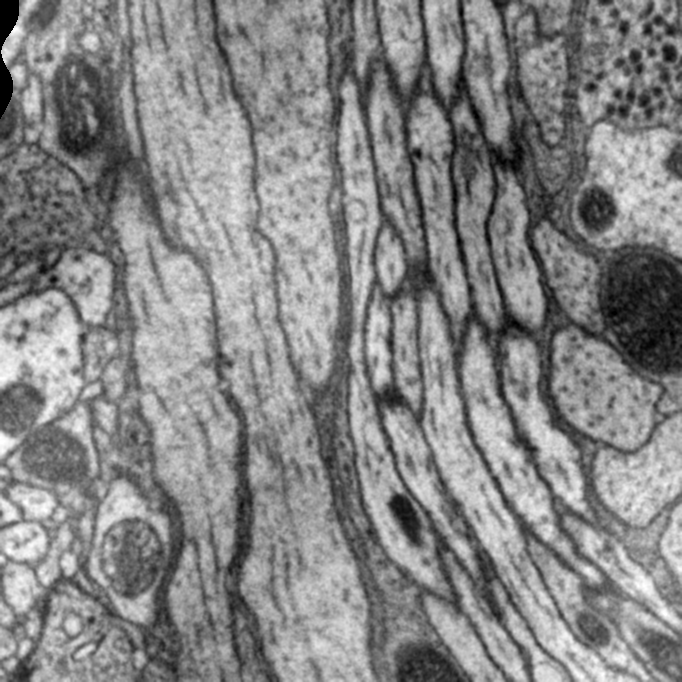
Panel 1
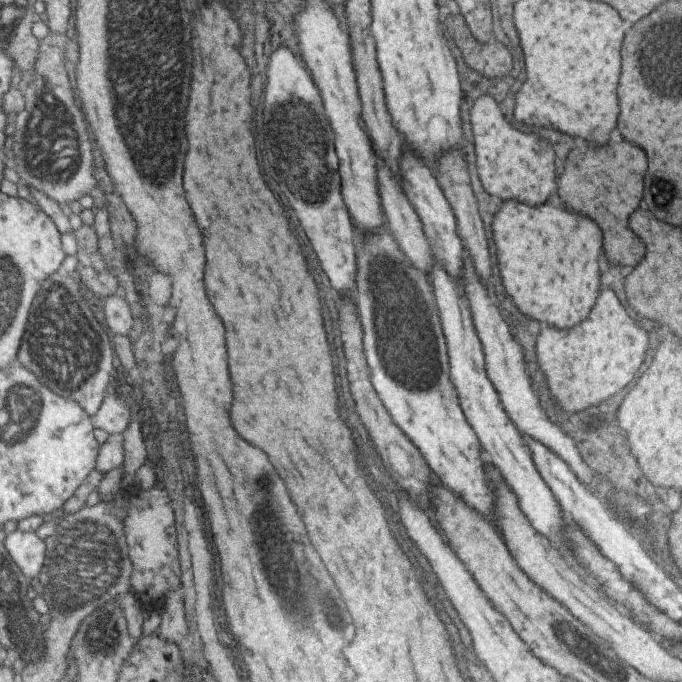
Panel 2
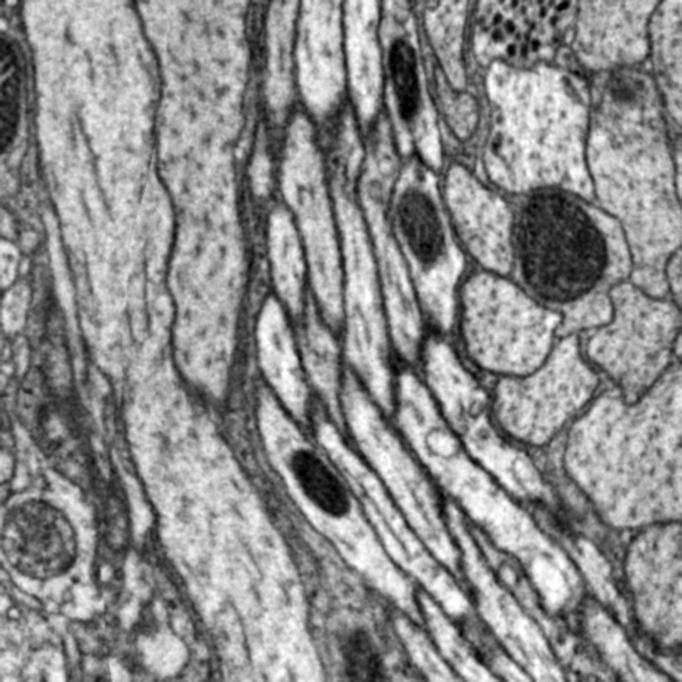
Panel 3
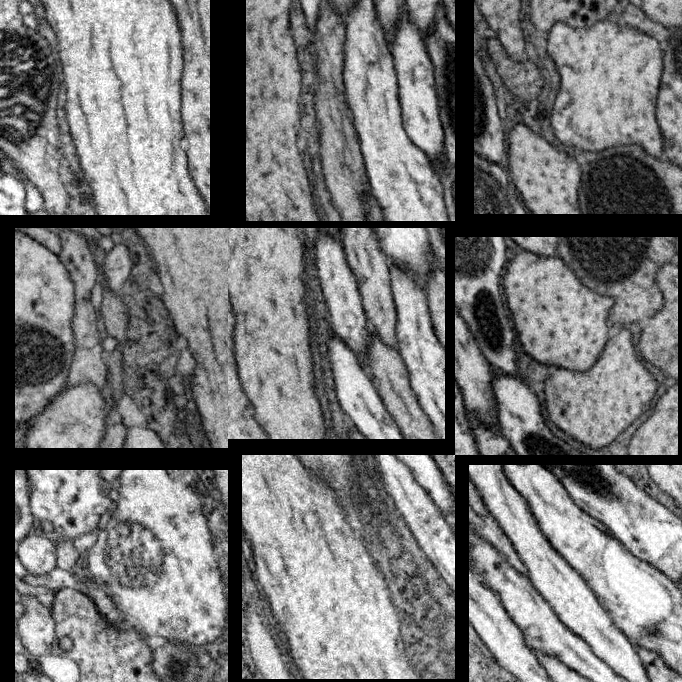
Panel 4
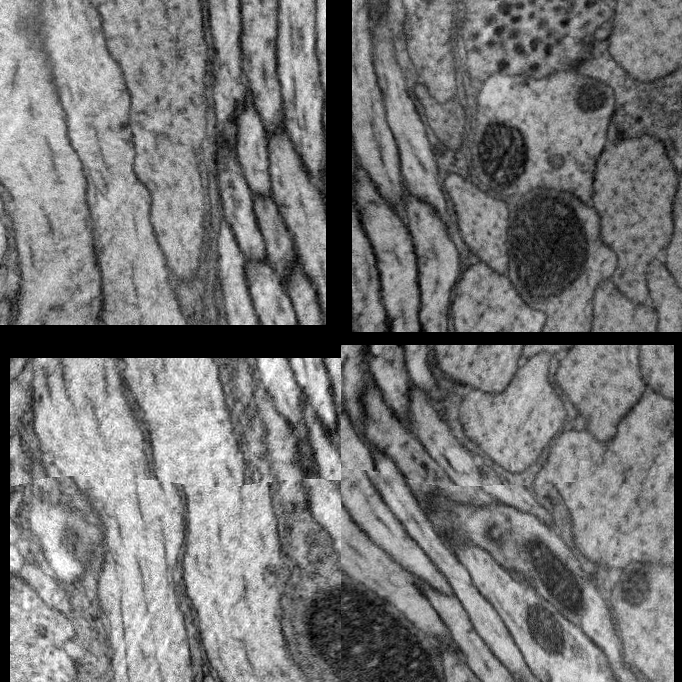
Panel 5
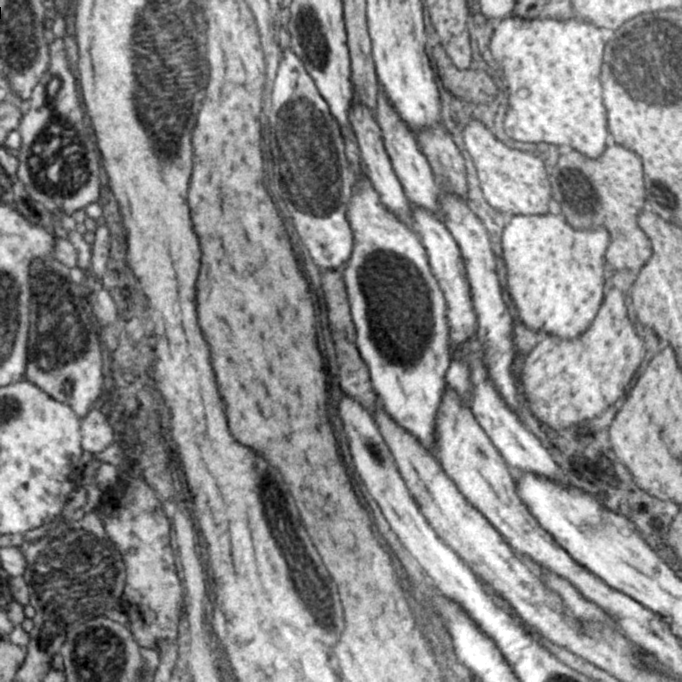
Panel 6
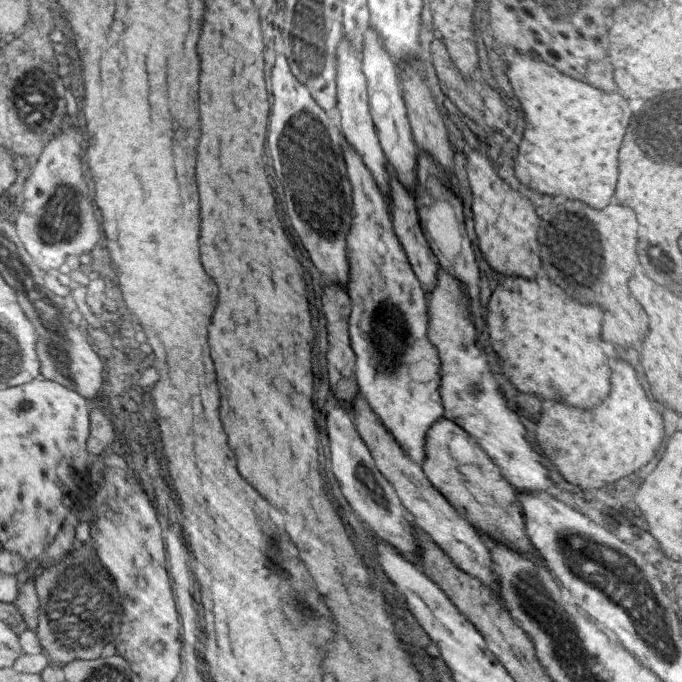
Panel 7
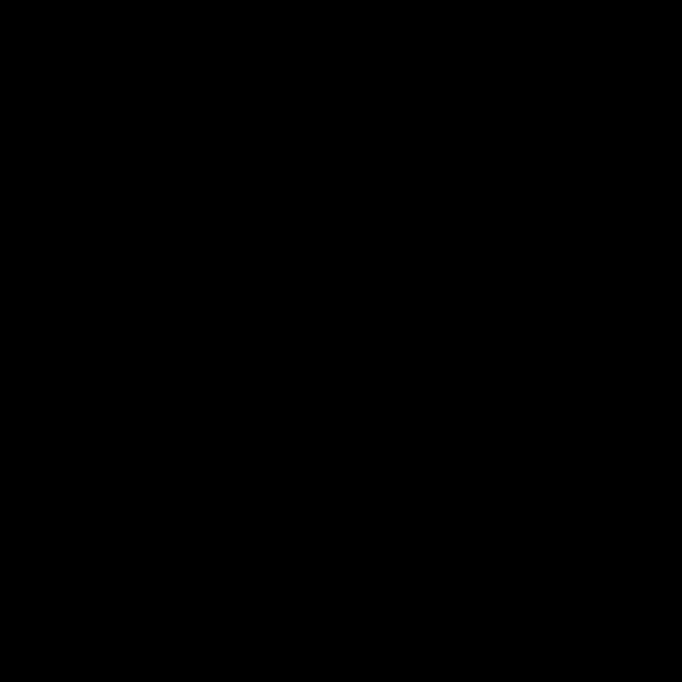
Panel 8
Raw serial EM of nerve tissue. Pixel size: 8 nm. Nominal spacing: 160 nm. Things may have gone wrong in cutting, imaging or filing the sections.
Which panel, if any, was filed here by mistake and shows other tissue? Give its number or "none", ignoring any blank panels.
none

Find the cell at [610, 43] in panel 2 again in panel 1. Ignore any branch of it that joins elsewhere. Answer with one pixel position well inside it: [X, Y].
[640, 187]

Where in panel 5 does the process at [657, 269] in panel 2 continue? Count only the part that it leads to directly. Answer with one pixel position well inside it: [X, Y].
[601, 376]

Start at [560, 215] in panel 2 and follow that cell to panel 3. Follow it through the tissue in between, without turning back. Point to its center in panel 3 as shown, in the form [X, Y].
[505, 333]

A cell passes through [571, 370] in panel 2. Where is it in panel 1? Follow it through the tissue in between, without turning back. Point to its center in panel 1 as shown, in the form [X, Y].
[637, 486]

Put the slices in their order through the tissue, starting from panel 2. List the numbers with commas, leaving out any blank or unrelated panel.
2, 6, 7, 4, 3, 1, 5

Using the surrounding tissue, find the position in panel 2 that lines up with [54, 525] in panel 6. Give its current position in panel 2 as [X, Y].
[68, 516]

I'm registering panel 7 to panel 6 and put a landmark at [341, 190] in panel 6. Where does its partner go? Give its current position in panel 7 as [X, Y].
[346, 218]

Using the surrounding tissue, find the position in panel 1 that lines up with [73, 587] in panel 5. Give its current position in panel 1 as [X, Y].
[126, 599]

